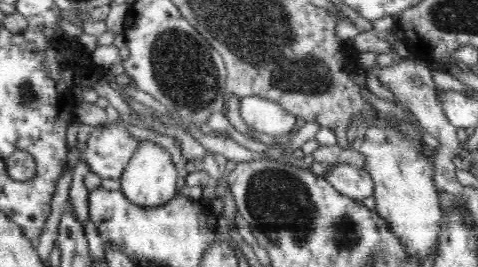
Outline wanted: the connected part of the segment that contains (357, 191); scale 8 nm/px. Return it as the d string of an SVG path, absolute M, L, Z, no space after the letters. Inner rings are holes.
M336 164L325 178L339 193L358 201L374 195L374 182L369 173L353 164Z

